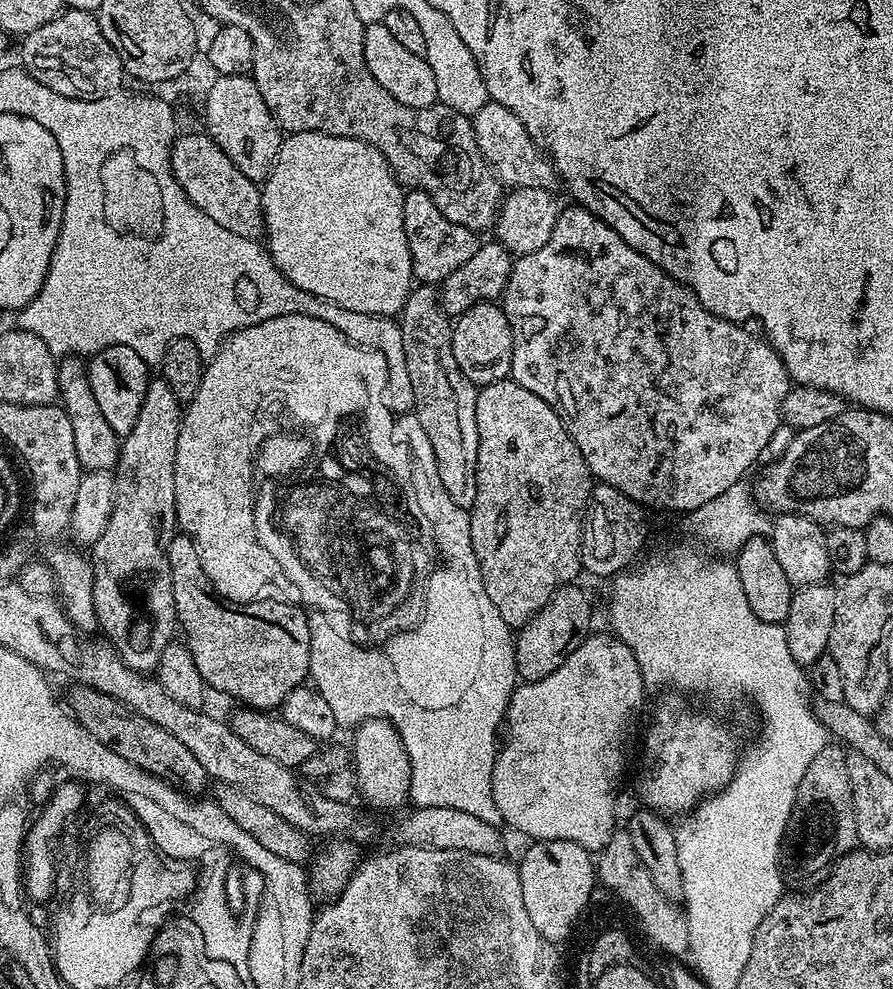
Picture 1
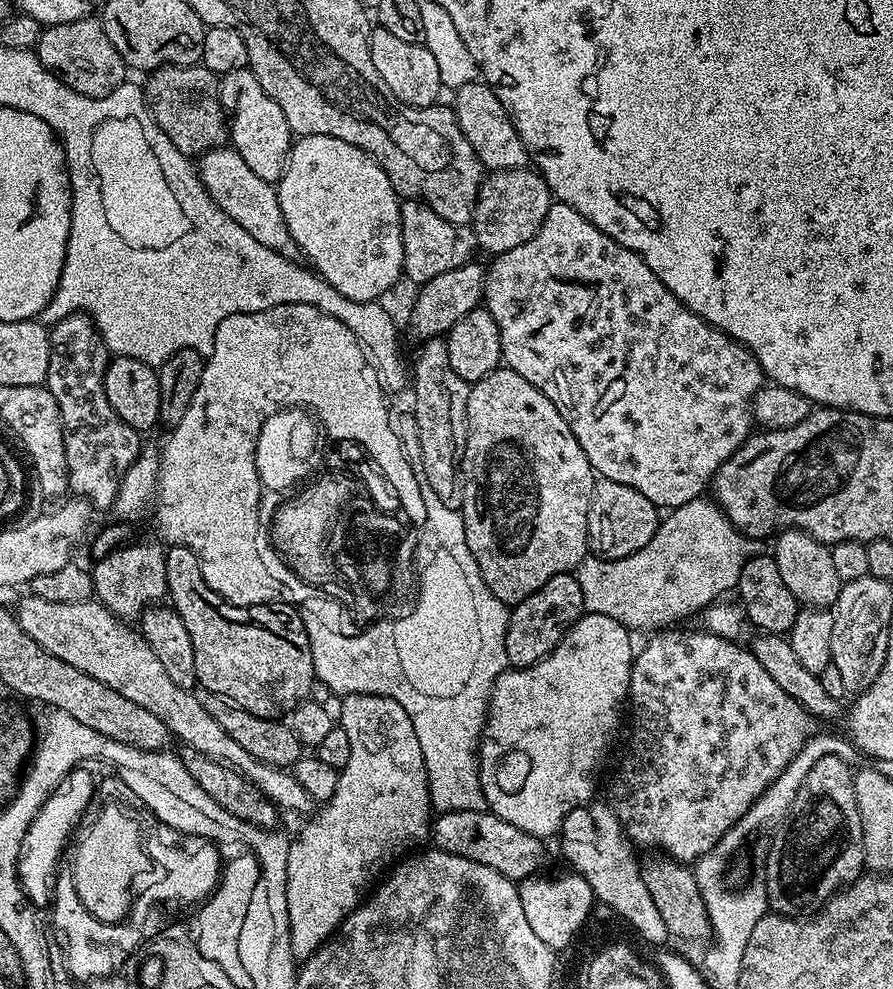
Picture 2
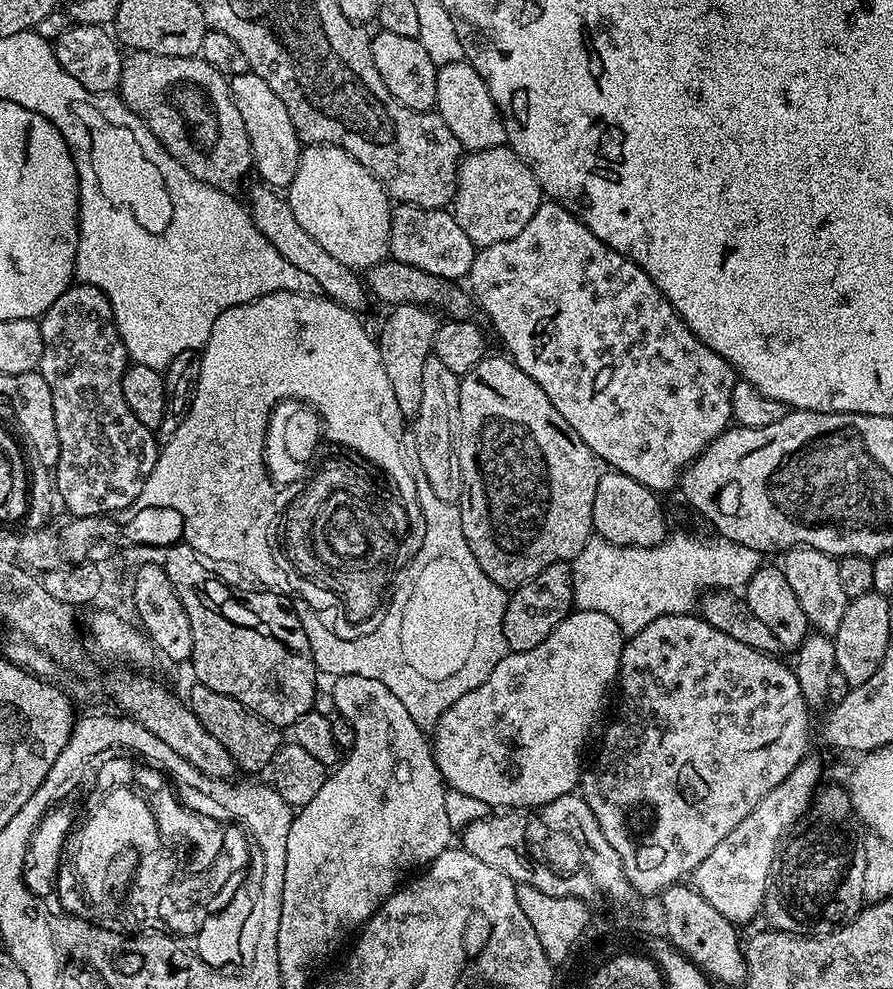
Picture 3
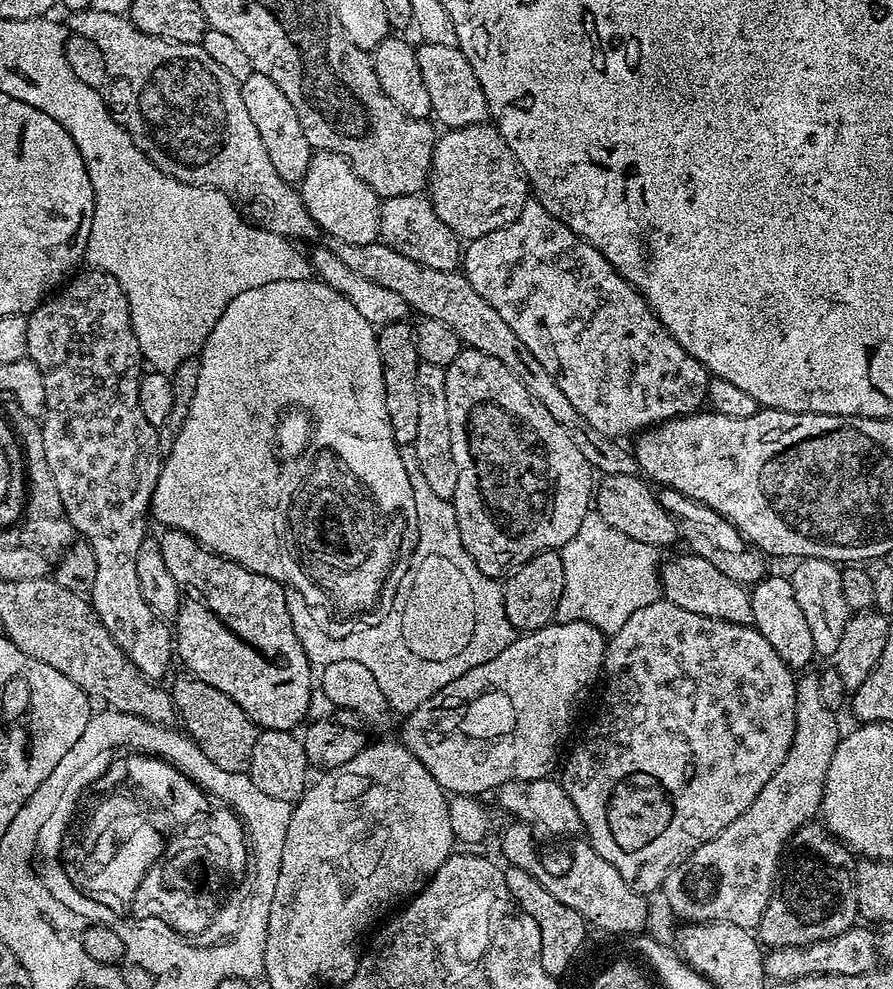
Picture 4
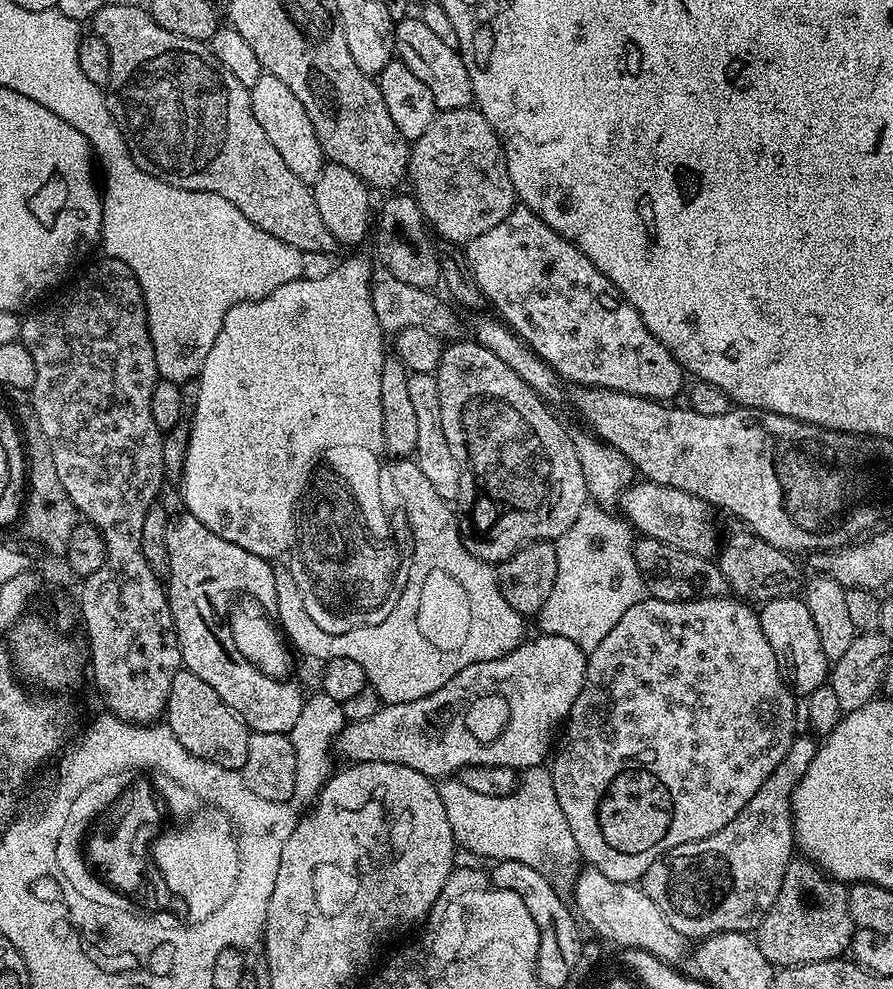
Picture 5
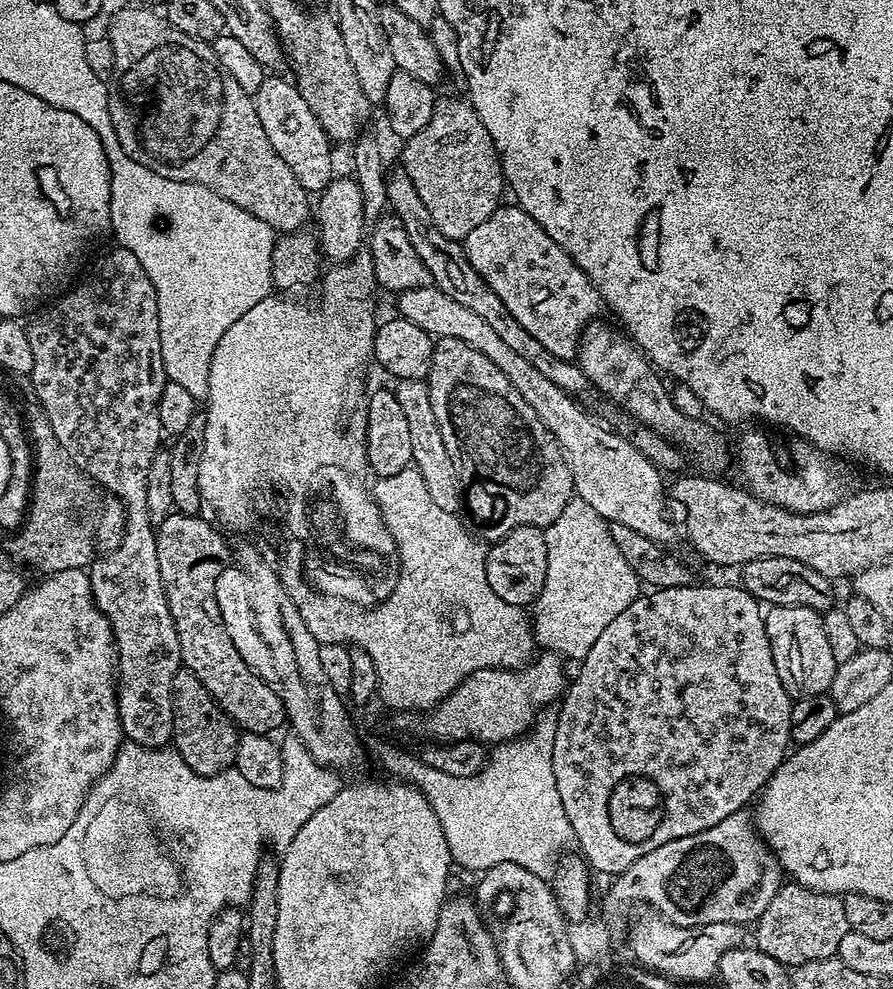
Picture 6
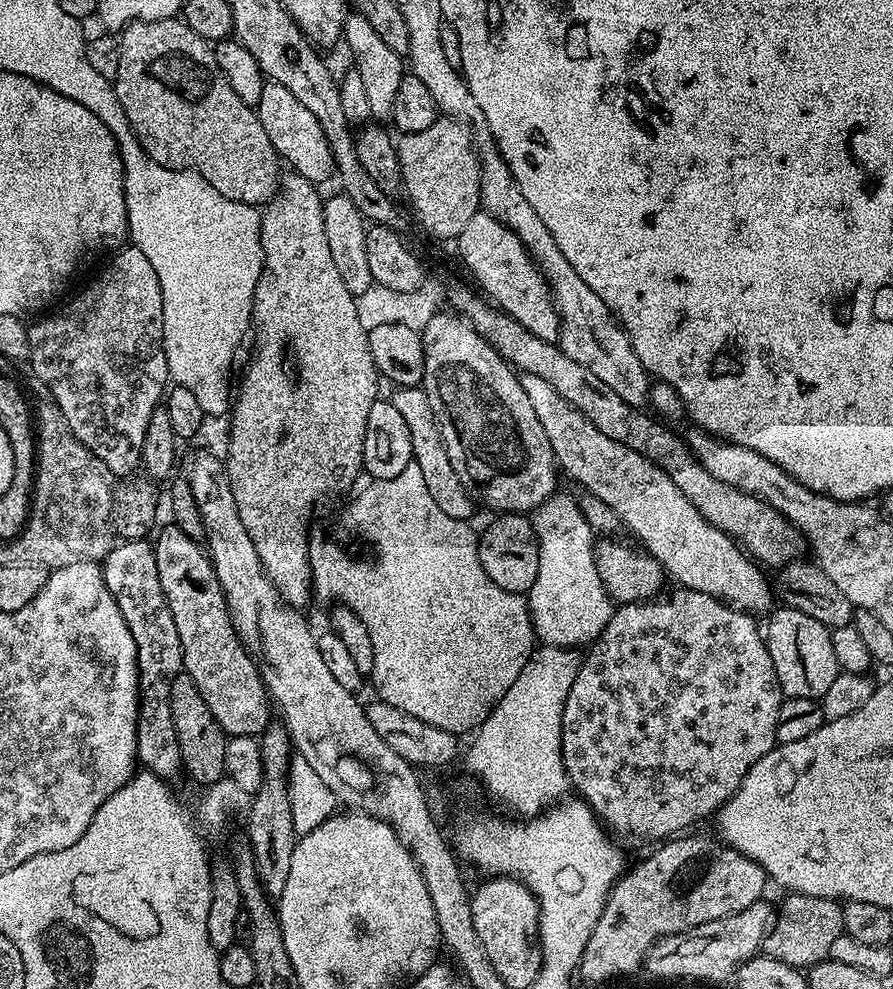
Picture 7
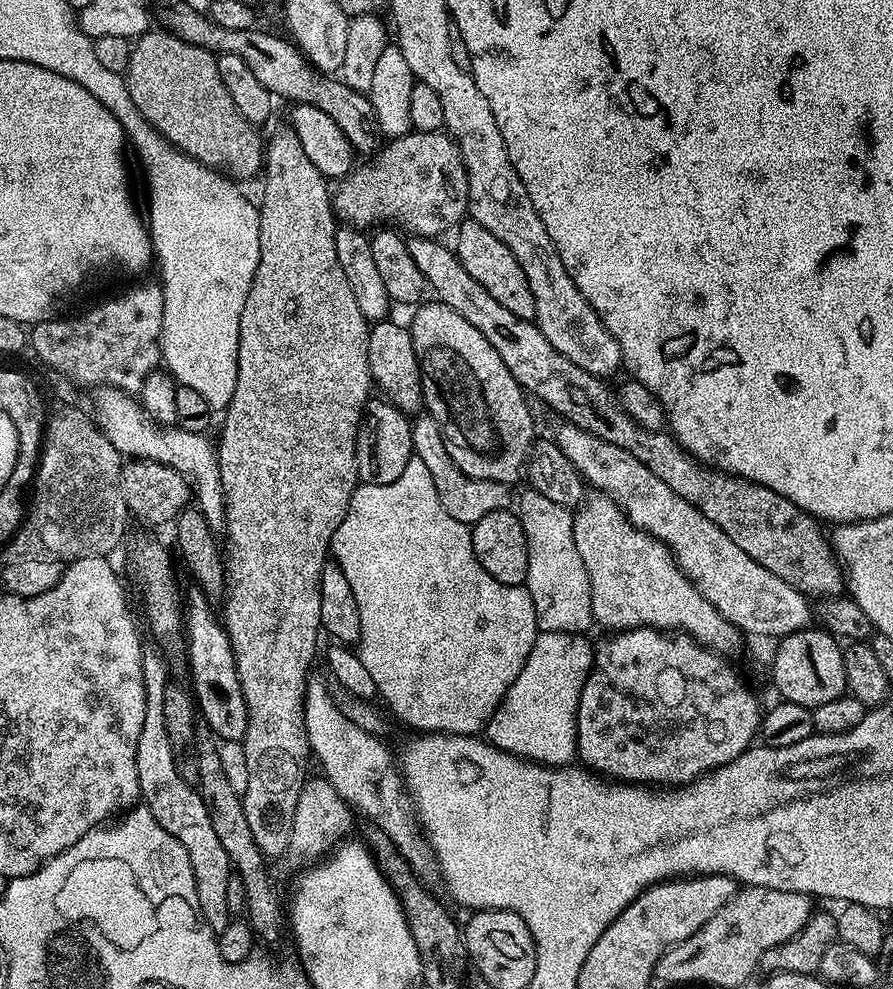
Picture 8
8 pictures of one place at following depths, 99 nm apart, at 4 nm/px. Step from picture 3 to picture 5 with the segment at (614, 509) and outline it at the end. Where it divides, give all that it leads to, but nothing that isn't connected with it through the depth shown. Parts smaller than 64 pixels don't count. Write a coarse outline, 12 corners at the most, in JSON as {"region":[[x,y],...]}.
{"region":[[641,479],[618,508],[640,536],[717,555],[709,505]]}

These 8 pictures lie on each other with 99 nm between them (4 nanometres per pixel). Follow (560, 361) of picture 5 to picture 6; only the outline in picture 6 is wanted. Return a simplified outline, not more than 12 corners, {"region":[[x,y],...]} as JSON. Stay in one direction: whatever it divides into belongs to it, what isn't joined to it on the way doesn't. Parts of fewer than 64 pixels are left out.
{"region":[[509,202],[462,242],[506,310],[563,360],[602,309],[590,278]]}

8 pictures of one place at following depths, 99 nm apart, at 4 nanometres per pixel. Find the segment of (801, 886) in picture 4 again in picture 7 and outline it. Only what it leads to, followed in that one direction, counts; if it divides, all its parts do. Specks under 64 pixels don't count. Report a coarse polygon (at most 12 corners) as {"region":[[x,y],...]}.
{"region":[[788,894],[763,955],[791,968],[828,959],[845,935],[837,901]]}

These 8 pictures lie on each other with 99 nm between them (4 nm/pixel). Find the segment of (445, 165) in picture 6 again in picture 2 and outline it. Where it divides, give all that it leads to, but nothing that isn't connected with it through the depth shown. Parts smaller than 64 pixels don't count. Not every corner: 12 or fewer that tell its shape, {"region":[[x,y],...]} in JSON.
{"region":[[531,167],[489,171],[470,221],[488,254],[534,238],[554,197]]}

